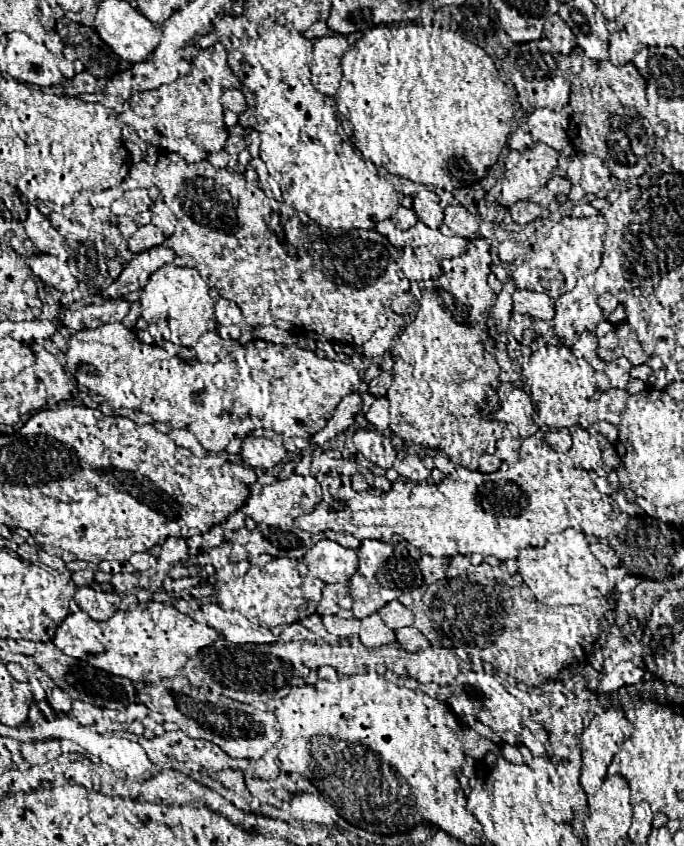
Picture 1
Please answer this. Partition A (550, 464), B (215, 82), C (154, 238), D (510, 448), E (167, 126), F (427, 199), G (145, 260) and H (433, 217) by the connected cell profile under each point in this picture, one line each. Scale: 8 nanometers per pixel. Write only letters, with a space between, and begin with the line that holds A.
A
B E
C
D
F H
G

